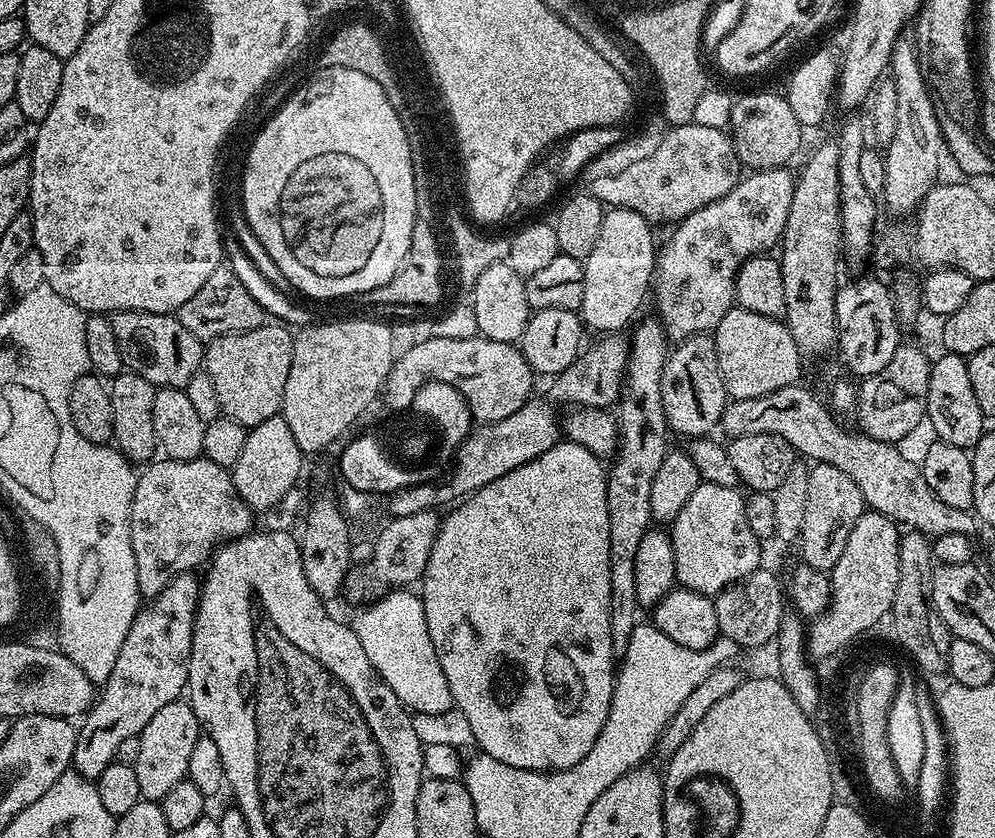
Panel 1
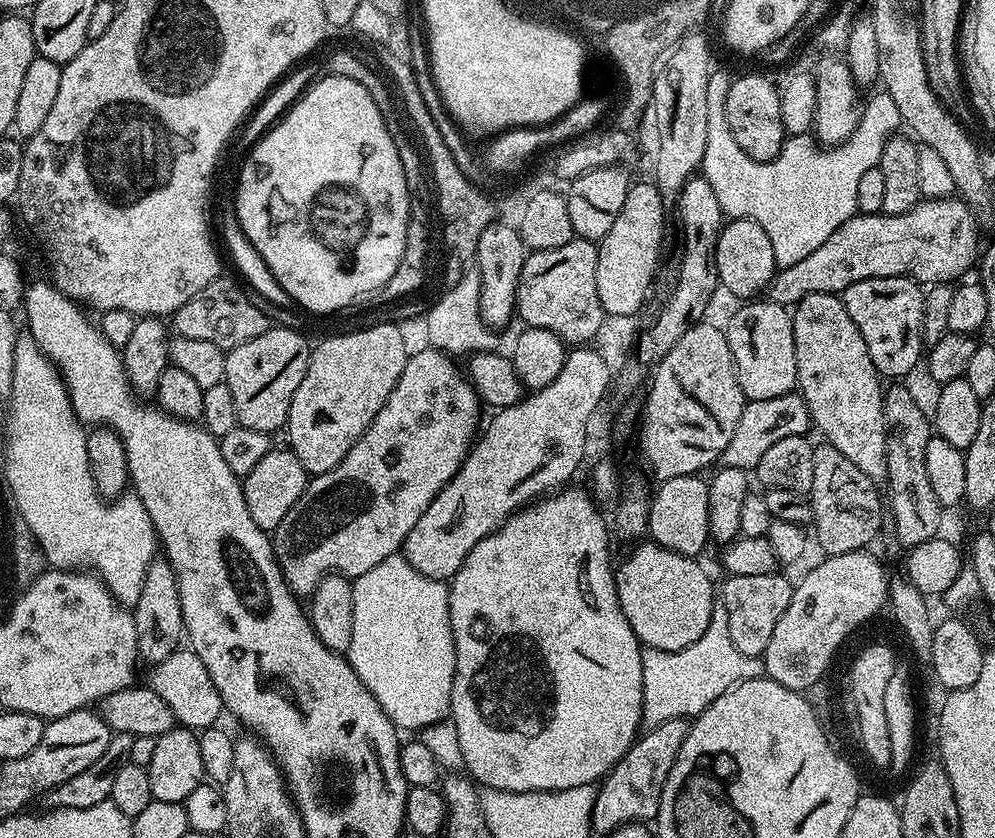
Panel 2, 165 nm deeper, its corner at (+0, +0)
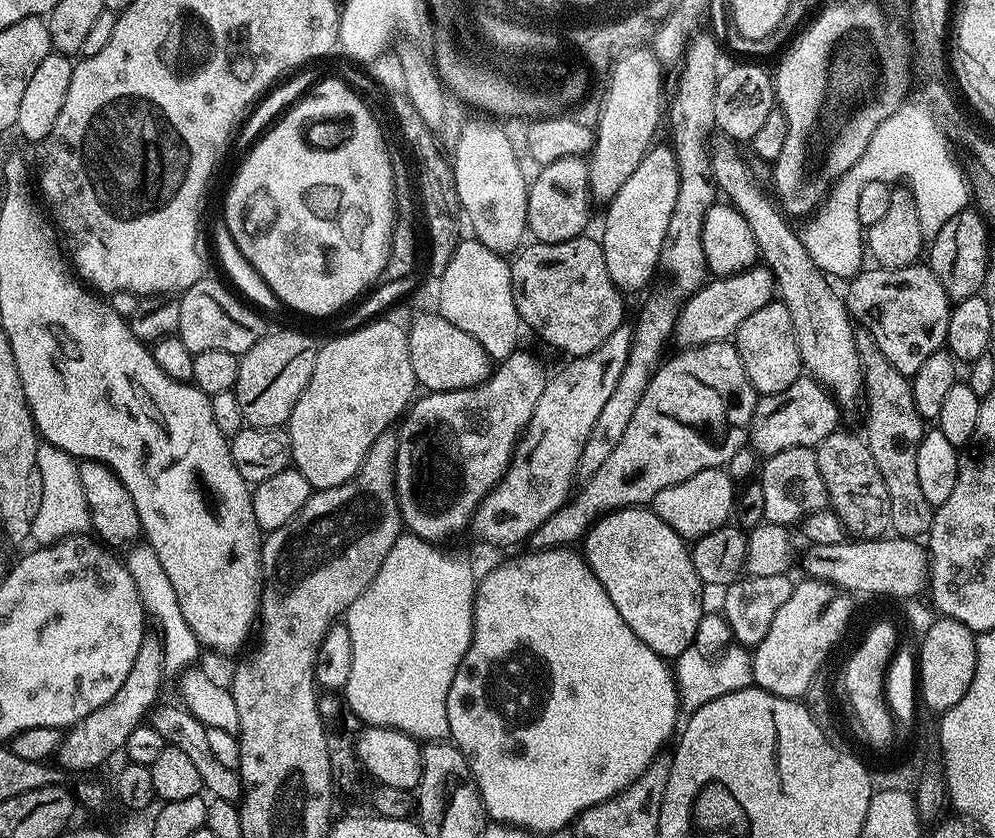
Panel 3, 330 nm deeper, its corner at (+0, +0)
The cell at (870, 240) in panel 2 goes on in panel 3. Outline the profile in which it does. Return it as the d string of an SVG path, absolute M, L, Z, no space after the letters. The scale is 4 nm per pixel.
M753 266L733 276L709 279L685 299L688 301L680 304L671 343L677 344L677 349L685 350L706 346L710 342L731 341L742 322L746 322L754 310L762 310L762 306L773 303L776 291L776 280L766 266Z

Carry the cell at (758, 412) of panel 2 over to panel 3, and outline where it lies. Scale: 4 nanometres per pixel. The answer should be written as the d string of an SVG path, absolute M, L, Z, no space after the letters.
M802 374L790 386L786 386L786 390L757 399L750 429L751 443L764 458L791 448L815 449L841 427L840 411L842 408L836 397L821 381Z

